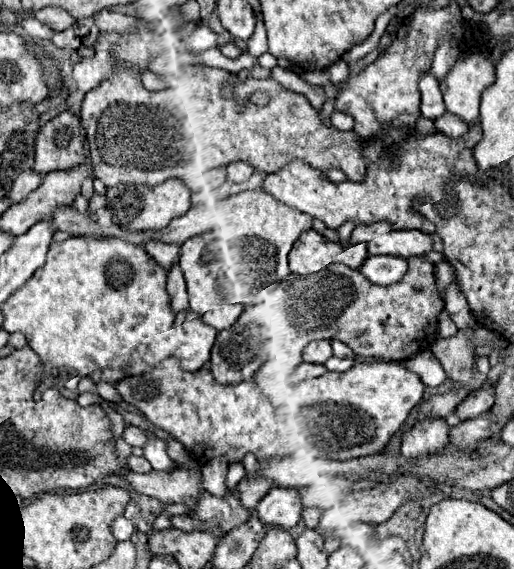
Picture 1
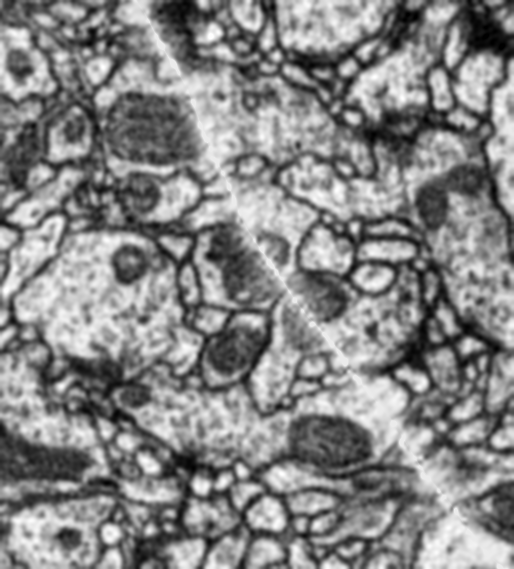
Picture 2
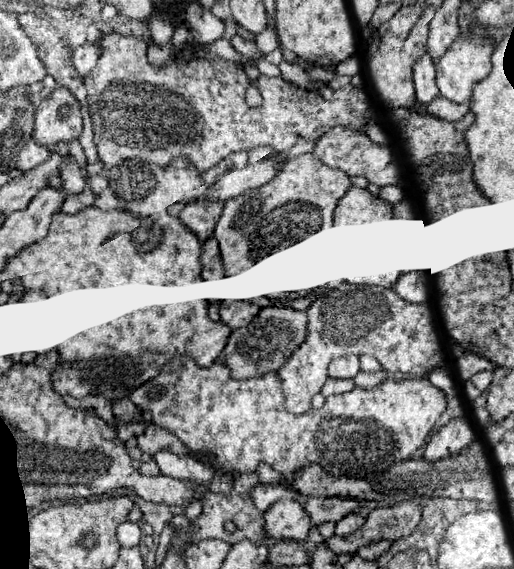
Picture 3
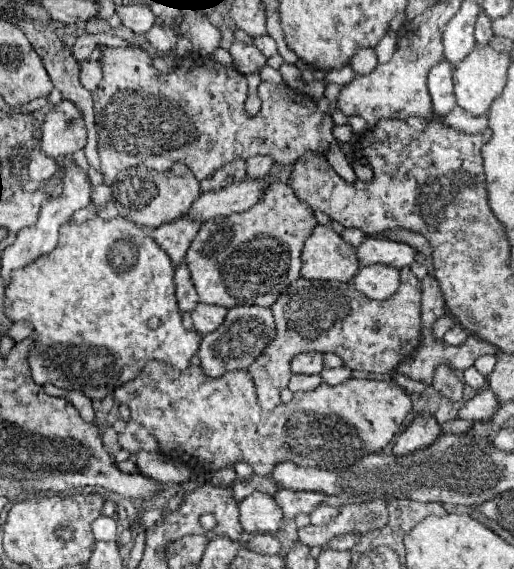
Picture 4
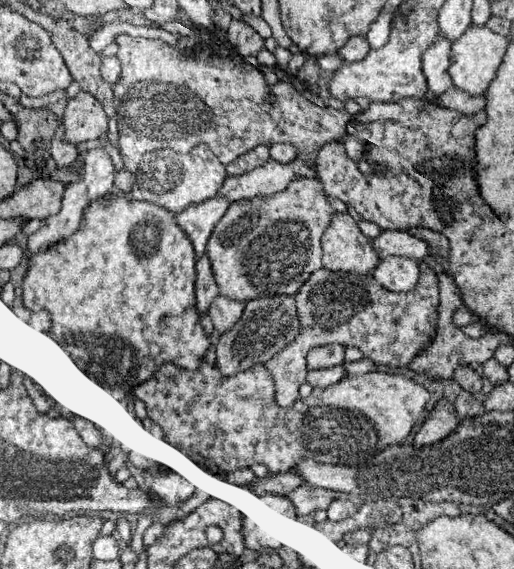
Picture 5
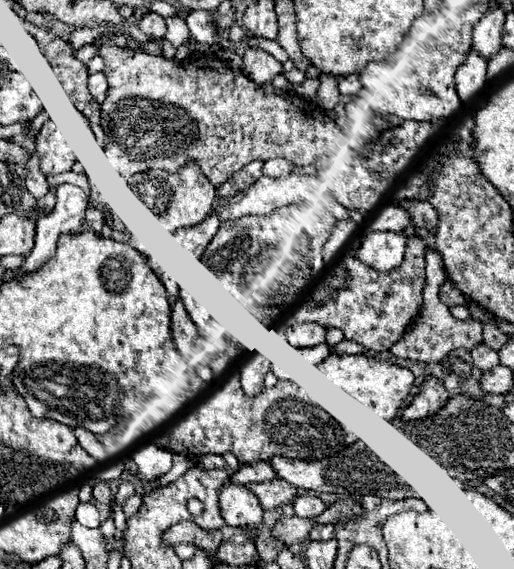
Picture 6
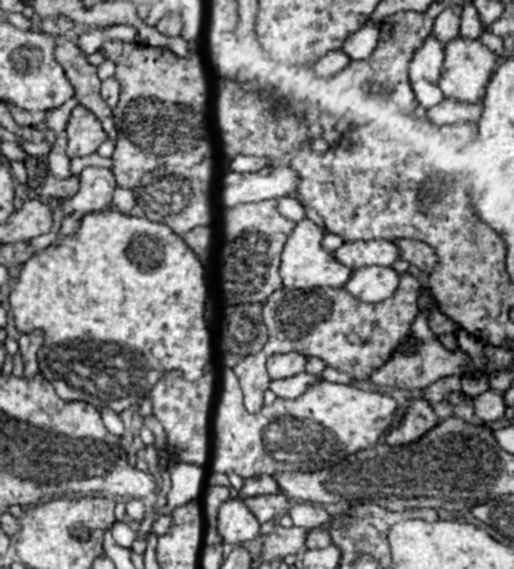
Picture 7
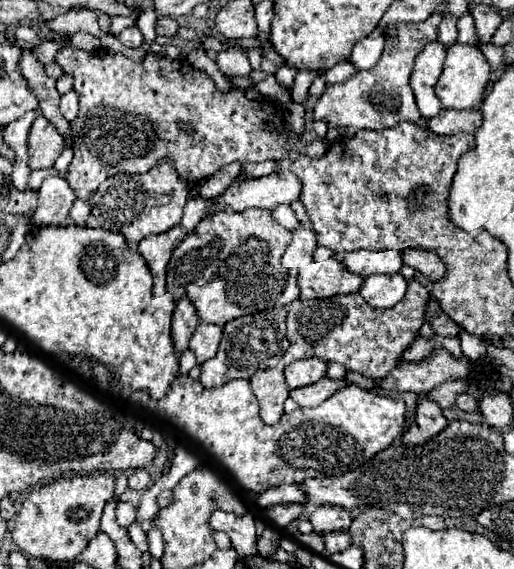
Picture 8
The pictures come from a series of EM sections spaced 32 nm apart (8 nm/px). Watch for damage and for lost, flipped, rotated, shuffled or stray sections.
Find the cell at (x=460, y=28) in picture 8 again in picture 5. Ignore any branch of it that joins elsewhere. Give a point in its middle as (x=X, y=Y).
(x=482, y=6)

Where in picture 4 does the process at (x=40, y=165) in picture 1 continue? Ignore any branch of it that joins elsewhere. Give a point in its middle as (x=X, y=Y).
(x=64, y=133)

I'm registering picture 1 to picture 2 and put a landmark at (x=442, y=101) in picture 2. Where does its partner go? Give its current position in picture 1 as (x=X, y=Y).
(x=431, y=107)

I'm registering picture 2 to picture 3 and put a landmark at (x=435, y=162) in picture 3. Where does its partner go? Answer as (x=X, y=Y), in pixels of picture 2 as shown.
(x=452, y=174)

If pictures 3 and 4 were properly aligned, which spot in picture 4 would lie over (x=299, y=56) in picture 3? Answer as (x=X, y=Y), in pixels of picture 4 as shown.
(x=301, y=58)

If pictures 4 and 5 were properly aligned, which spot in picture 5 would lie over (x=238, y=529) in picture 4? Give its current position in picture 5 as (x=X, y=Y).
(x=244, y=543)

